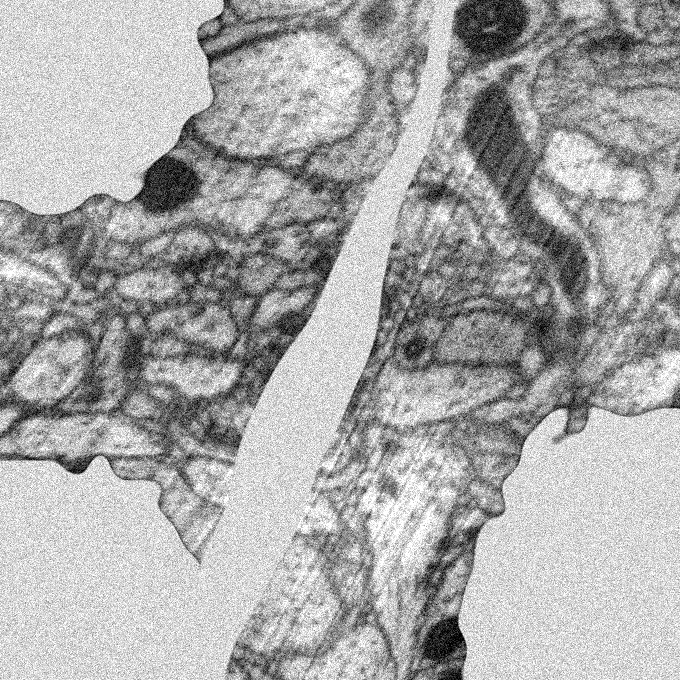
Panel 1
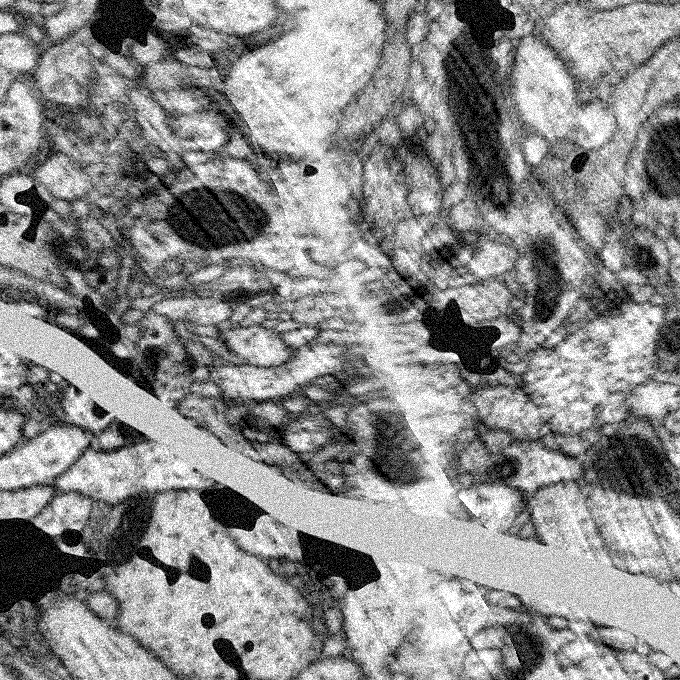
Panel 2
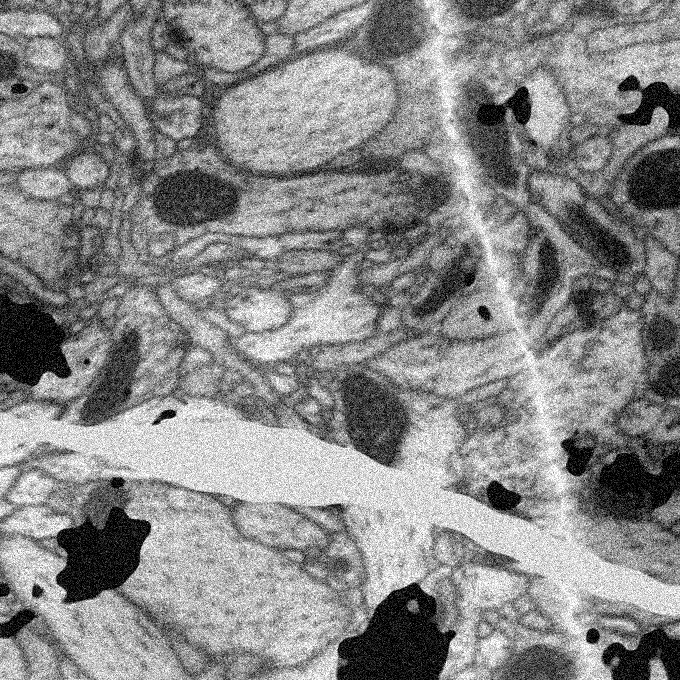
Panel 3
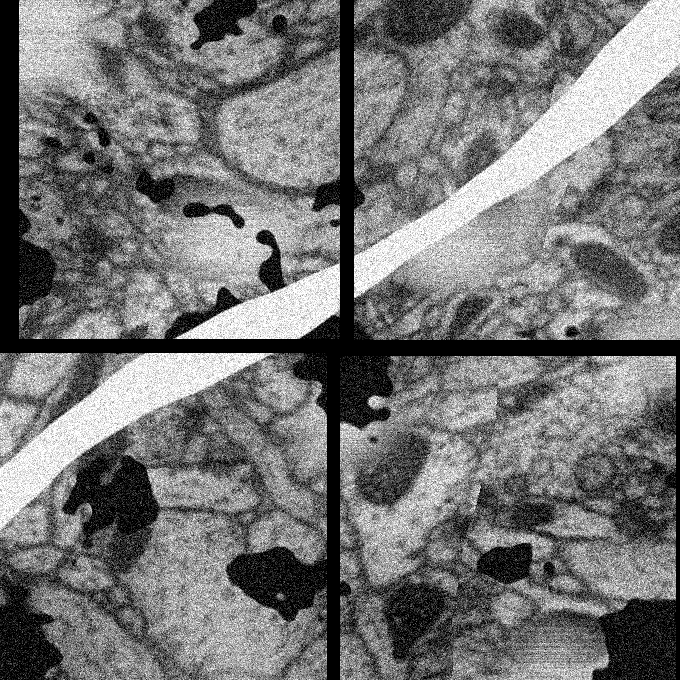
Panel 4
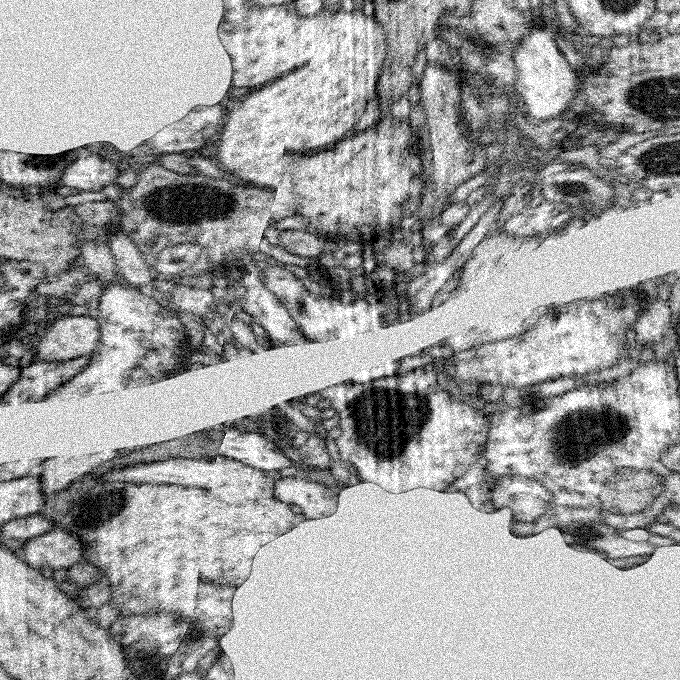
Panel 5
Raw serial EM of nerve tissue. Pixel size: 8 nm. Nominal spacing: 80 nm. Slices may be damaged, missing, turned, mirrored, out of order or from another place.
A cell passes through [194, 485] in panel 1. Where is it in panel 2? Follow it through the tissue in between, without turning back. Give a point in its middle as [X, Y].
[263, 527]

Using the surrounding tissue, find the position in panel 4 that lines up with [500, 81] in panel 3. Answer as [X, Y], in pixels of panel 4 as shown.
[517, 123]

